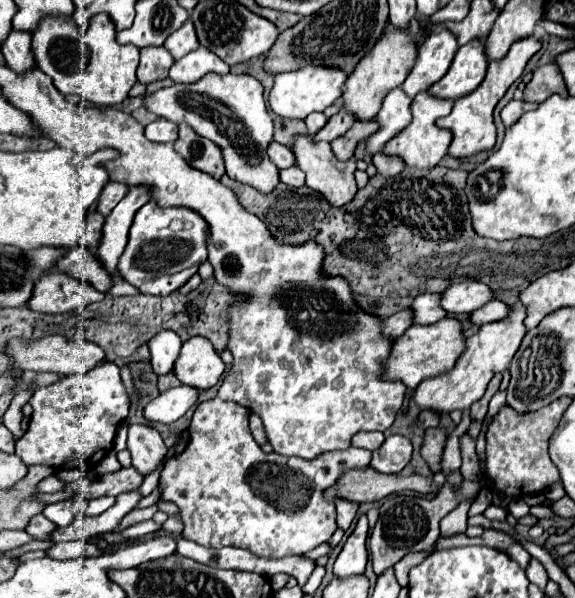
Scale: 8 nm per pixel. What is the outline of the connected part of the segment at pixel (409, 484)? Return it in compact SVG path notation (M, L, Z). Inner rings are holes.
M370 466L356 468L352 472L344 472L340 480L328 492L324 494L326 500L342 498L348 502L376 502L382 500L394 492L402 490L414 490L422 496L426 494L438 494L442 486L438 486L434 480L424 478L420 474L410 474L410 476L398 476L398 474L378 474Z

